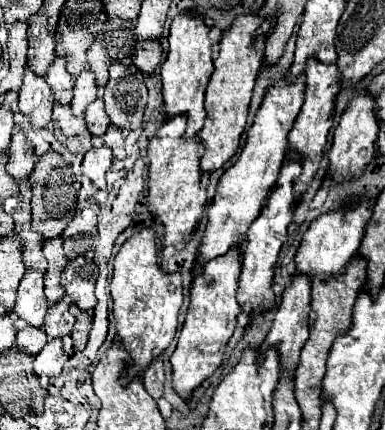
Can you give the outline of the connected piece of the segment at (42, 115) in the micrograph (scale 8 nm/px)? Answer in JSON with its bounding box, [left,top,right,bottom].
[19,68,51,128]

